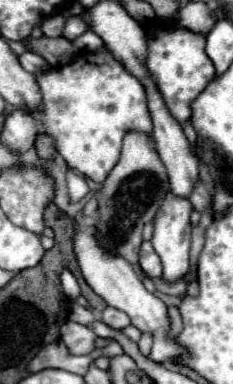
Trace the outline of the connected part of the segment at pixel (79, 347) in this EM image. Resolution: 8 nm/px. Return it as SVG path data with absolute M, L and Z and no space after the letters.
M72 320L64 322L60 326L60 340L66 344L68 352L78 356L78 354L90 354L96 346L94 346L94 340L96 340L96 334L82 326L82 324L76 324Z

